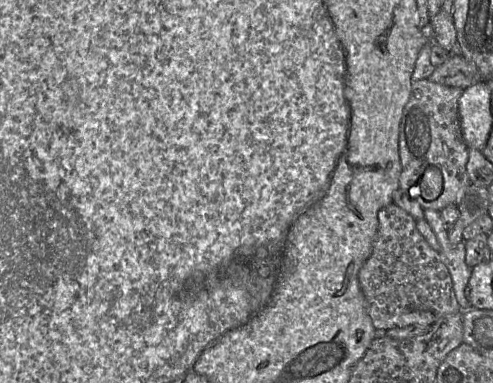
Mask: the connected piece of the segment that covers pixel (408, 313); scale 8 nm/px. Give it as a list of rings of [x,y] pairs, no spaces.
[[[394,203],[378,212],[378,228],[370,256],[358,280],[367,311],[379,334],[392,328],[431,326],[444,316],[462,312],[448,269],[416,228],[416,221]]]

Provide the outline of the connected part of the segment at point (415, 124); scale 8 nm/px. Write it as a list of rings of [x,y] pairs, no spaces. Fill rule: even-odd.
[[[428,79],[412,82],[409,100],[399,123],[398,151],[401,164],[399,188],[415,199],[423,210],[440,212],[447,206],[456,206],[470,185],[466,171],[468,147],[461,134],[458,101],[464,89],[449,87]],[[429,166],[437,167],[443,178],[439,197],[426,201],[420,196],[419,180]]]

